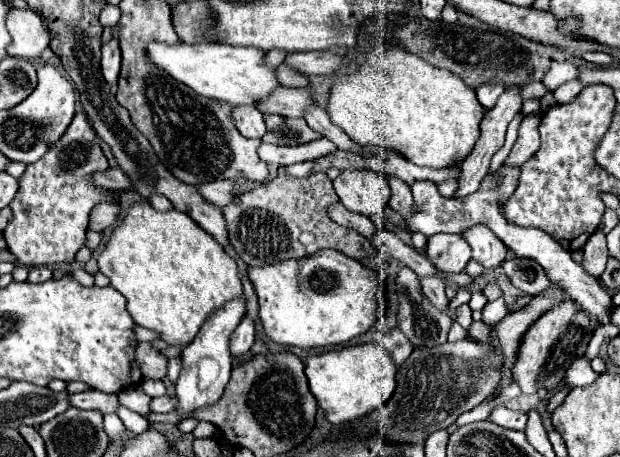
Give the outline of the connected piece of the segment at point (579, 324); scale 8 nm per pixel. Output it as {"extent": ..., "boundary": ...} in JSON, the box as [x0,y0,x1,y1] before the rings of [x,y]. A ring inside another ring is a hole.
{"extent":[512,300,590,394],"boundary":[[[572,300],[558,304],[556,308],[544,312],[544,316],[540,316],[540,320],[536,320],[536,324],[524,332],[524,340],[520,342],[520,356],[512,366],[512,382],[520,386],[522,394],[534,394],[538,388],[554,390],[562,382],[570,362],[586,352],[590,338],[590,316],[582,312]]]}

